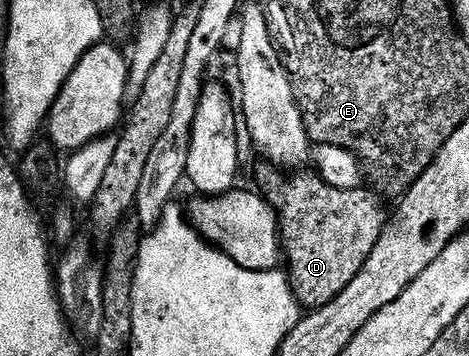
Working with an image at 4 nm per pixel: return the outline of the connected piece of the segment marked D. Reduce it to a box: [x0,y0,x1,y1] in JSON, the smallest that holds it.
[258,164,388,310]

